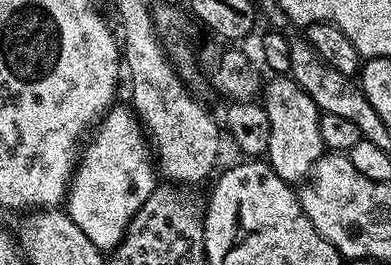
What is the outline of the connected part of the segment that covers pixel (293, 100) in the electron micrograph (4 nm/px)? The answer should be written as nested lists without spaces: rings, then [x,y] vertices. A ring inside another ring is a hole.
[[[276,75],[262,89],[262,104],[270,115],[270,143],[266,160],[279,177],[289,183],[300,183],[311,174],[318,158],[326,150],[320,130],[320,109],[302,91],[300,84],[288,75]]]

